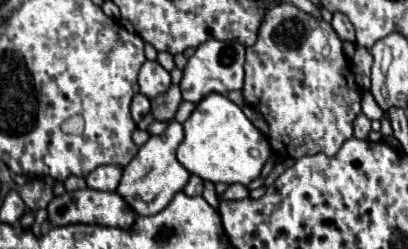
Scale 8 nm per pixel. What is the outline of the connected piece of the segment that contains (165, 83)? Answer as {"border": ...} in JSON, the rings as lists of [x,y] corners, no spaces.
{"border":[[[146,60],[144,66],[140,68],[138,84],[140,84],[140,92],[152,100],[158,94],[168,92],[168,88],[172,86],[172,78],[170,78],[170,72],[166,72],[158,62]]]}

